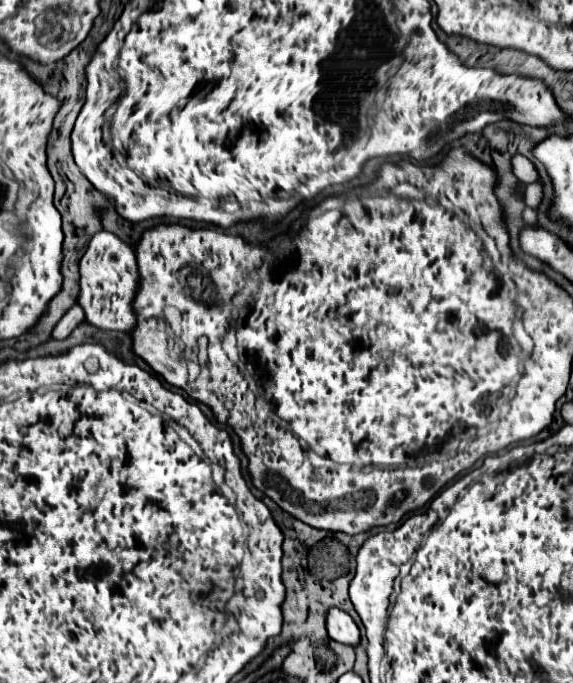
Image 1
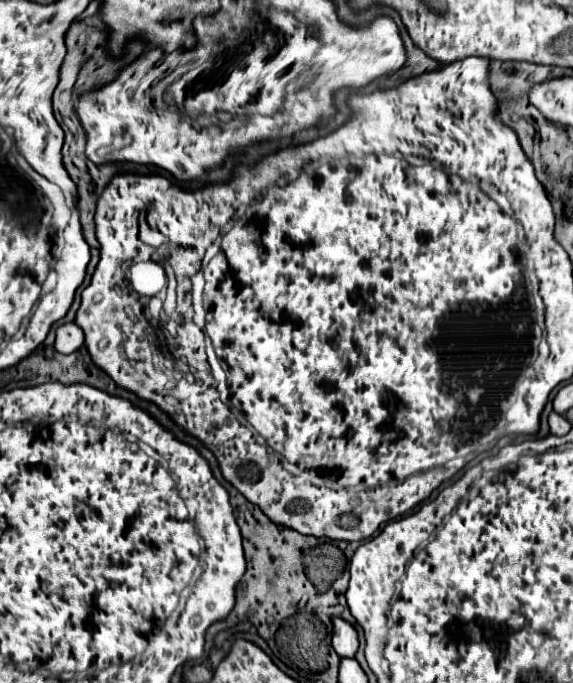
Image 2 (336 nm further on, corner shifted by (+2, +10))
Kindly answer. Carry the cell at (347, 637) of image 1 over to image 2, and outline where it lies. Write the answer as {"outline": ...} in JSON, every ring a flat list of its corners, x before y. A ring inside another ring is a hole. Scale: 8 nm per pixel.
{"outline":[[332,618,332,646,342,658,354,658,358,650,358,634,352,624,348,624,342,618]]}

